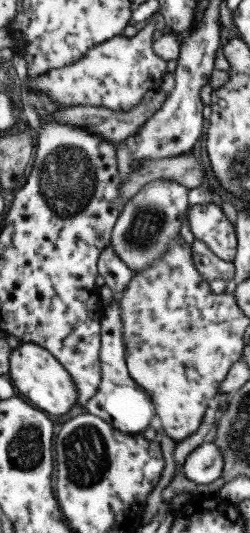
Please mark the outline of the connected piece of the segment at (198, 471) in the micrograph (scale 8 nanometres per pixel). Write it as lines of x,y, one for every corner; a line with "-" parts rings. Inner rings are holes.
204,442
196,447
185,460
182,470
186,478
193,480
196,484
206,485
222,476
224,468
224,457
222,451
216,444

